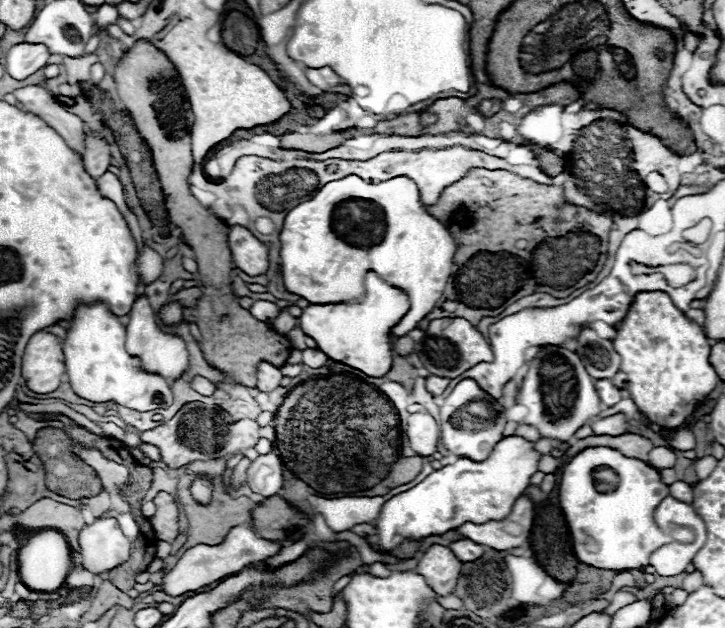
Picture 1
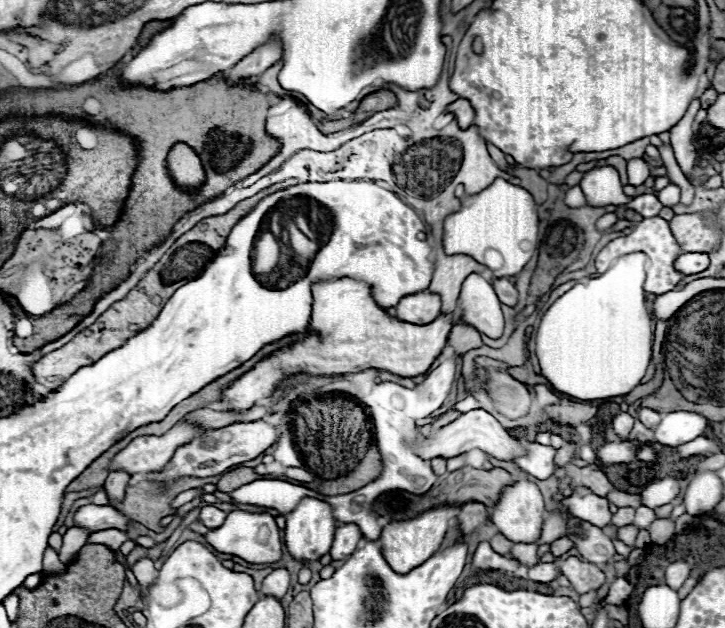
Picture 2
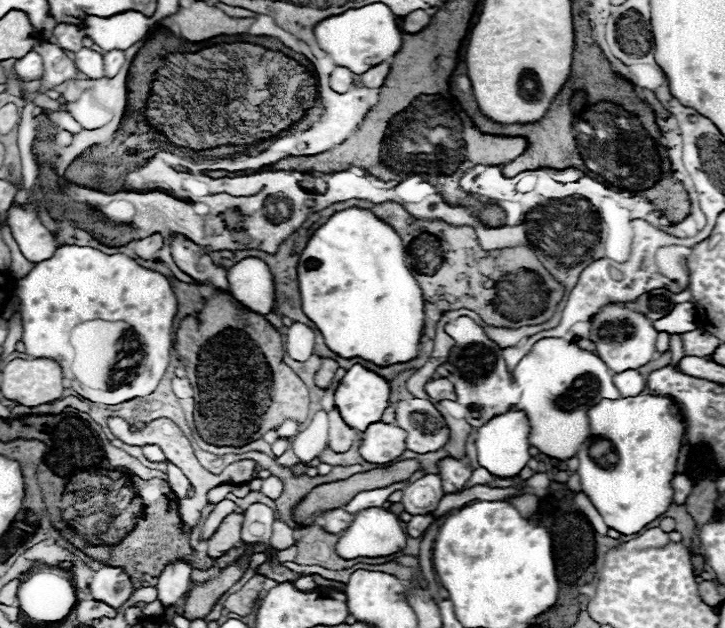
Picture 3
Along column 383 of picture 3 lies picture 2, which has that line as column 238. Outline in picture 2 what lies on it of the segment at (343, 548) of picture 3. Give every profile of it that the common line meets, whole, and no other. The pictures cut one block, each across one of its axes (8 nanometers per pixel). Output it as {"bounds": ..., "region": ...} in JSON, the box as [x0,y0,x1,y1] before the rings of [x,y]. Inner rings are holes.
{"bounds":[206,510,282,564],"region":[[[234,510],[228,514],[226,522],[220,528],[214,528],[206,534],[206,540],[218,552],[240,556],[242,560],[252,562],[252,564],[272,564],[272,562],[278,562],[282,558],[280,532],[278,532],[278,526],[274,522],[274,516],[268,512],[256,514],[256,512]]]}

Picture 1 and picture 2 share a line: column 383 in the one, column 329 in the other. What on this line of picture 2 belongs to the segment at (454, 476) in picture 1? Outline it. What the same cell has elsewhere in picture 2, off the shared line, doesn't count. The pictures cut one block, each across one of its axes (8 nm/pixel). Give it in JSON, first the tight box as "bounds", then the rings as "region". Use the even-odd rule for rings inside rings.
{"bounds":[284,498,334,562],"region":[[[302,498],[286,516],[284,542],[298,562],[314,562],[330,552],[334,538],[334,518],[330,504],[316,498]]]}

